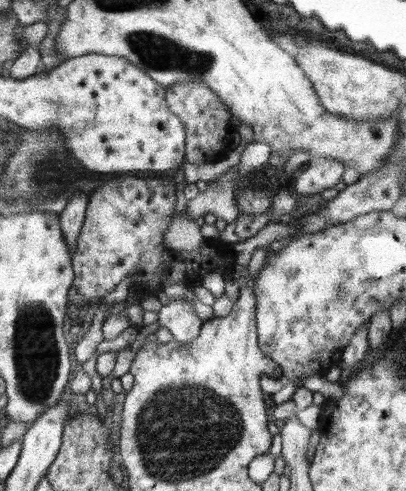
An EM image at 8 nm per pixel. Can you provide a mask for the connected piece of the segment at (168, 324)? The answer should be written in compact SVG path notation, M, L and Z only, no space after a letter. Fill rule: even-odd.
M174 300L170 304L162 305L157 321L161 327L170 330L179 346L190 345L200 335L203 325L200 317L194 312L193 304L188 300Z

